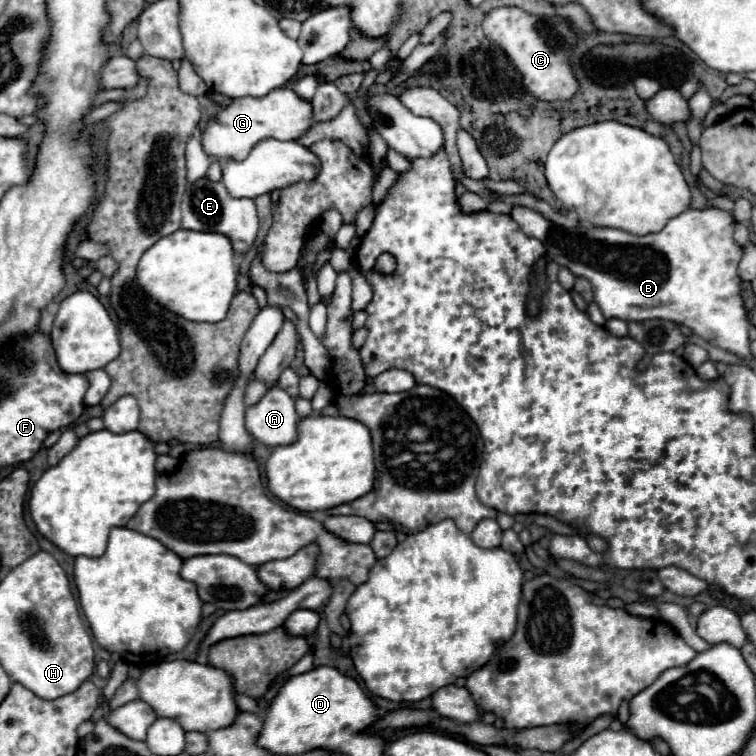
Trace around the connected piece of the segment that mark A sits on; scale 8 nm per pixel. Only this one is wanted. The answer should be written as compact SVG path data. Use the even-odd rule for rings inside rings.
M273 386L267 394L245 412L249 434L265 446L287 446L297 442L299 416L295 400L281 388Z

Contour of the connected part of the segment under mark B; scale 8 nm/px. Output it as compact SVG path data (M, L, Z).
M517 206L513 208L513 220L517 220L519 228L527 234L527 236L533 236L537 240L541 240L547 248L547 254L551 260L555 260L559 266L567 266L575 276L585 276L591 286L593 286L593 294L595 294L595 302L597 306L601 308L603 316L605 318L619 318L619 320L625 320L625 322L631 322L631 320L637 320L637 322L645 322L645 320L653 320L653 318L659 318L659 320L671 320L675 324L683 324L687 328L691 328L697 336L701 336L703 340L707 340L709 344L717 346L717 348L723 348L727 352L733 352L737 358L741 360L753 360L753 354L751 354L751 340L749 340L749 318L747 318L747 310L745 310L745 304L743 304L743 296L741 296L741 278L739 278L739 262L741 262L741 256L743 256L743 248L735 242L733 238L733 232L735 232L735 218L731 212L725 212L725 210L719 210L719 208L703 208L703 210L687 210L683 214L679 214L677 218L669 220L667 226L657 232L657 234L649 234L649 236L635 236L635 234L629 234L629 232L623 232L623 230L613 230L613 228L597 228L597 226L575 226L575 228L563 228L563 226L557 226L557 224L551 224L549 220L545 220L539 212L531 210L531 208L523 208L523 206Z

